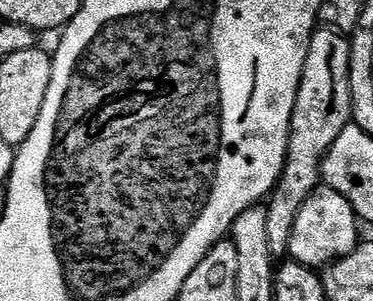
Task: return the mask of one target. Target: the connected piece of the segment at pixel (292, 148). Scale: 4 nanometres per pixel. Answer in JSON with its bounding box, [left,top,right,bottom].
[267,26,353,258]

